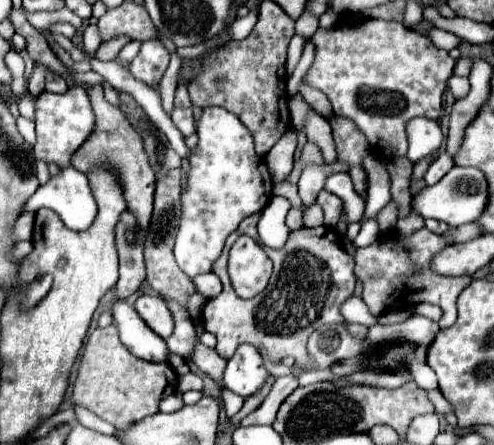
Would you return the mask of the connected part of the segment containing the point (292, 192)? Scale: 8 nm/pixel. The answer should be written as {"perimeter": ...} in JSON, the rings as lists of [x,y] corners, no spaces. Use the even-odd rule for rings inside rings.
{"perimeter":[[[284,181],[284,185],[280,183],[276,189],[274,189],[274,193],[276,195],[282,195],[282,197],[286,197],[294,207],[302,207],[302,203],[300,203],[300,197],[298,197],[298,187],[296,185],[292,185],[292,183],[288,183],[288,181]]]}

